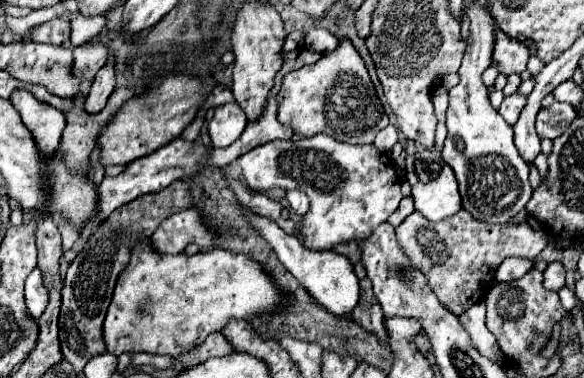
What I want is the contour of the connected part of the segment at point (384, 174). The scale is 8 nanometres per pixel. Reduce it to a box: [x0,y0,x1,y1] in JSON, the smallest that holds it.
[237,134,401,250]

